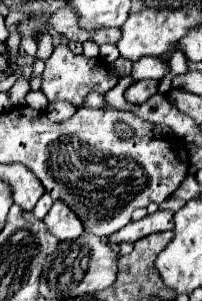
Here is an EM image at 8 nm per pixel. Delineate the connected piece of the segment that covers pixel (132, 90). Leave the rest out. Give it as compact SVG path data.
M138 80L124 92L124 98L130 104L142 104L156 92L158 92L158 80Z

